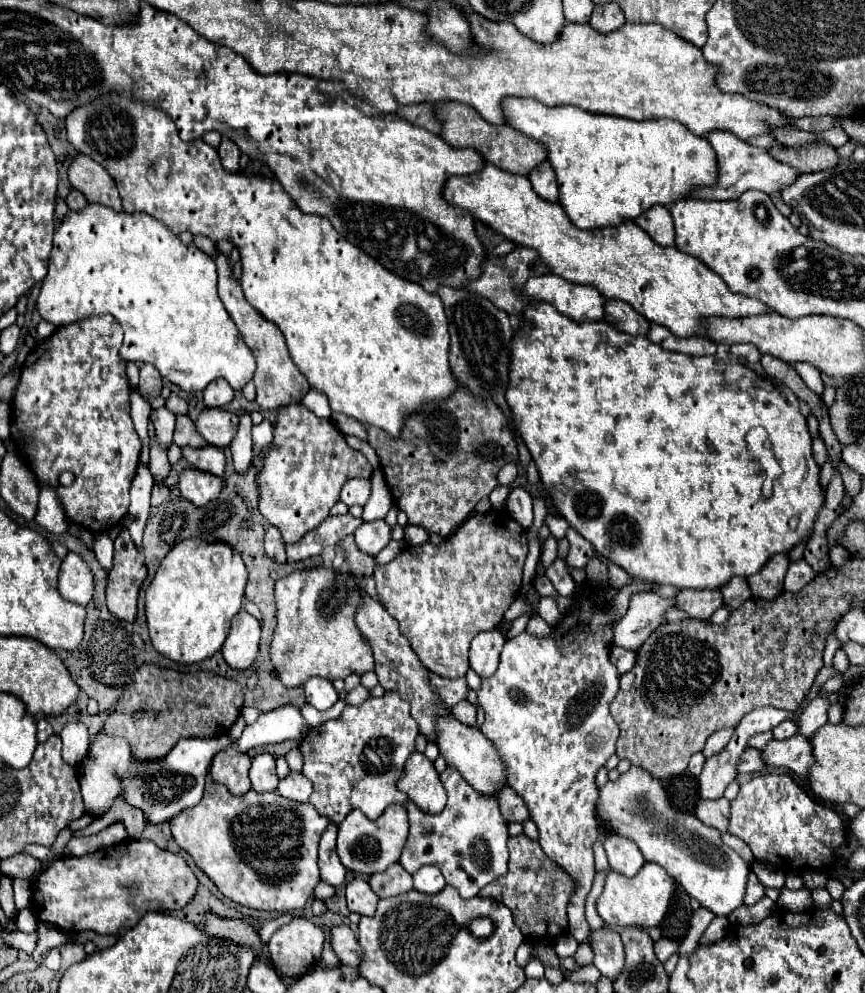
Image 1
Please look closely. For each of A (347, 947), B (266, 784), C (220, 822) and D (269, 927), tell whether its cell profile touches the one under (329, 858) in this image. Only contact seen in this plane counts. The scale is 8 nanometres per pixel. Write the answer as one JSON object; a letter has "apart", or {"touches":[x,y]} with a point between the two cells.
{"A":"apart","B":"apart","C":{"touches":[317,851]},"D":"apart"}

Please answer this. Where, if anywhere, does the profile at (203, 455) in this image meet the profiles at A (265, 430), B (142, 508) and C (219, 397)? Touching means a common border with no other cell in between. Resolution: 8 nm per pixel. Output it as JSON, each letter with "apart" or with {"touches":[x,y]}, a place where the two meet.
{"A":"apart","B":"apart","C":"apart"}

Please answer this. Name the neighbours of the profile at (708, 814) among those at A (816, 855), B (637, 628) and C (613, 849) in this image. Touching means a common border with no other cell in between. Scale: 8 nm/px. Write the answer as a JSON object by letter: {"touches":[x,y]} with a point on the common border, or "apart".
{"A":{"touches":[730,815]},"B":"apart","C":"apart"}

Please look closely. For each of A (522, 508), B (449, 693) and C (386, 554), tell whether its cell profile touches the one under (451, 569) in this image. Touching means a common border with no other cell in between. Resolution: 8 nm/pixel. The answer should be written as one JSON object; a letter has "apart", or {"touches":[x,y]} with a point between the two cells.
{"A":{"touches":[515,520]},"B":{"touches":[445,678]},"C":{"touches":[392,558]}}

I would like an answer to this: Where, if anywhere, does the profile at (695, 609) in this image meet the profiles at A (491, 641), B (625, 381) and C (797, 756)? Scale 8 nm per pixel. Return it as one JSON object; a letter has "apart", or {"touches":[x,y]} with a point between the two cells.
{"A":"apart","B":{"touches":[700,589]},"C":"apart"}

